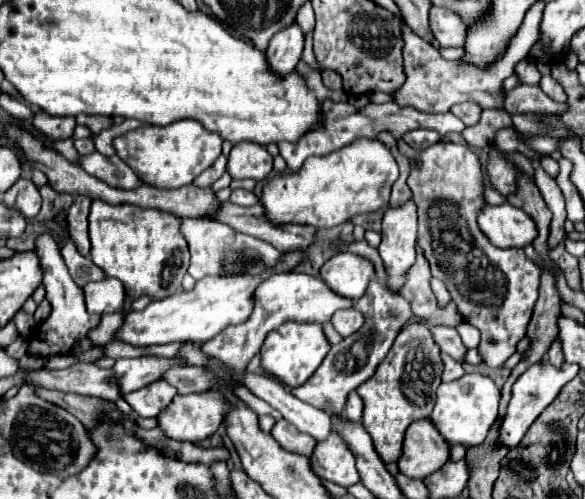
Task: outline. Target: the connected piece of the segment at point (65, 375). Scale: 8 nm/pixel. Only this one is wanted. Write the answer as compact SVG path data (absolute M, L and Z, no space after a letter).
M72 365L62 371L42 369L28 377L30 385L40 385L46 389L60 389L66 393L90 395L104 401L116 403L122 397L118 379L114 377L112 369L100 369L96 365Z

